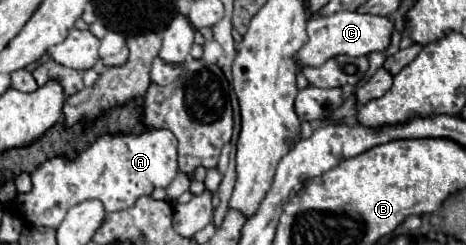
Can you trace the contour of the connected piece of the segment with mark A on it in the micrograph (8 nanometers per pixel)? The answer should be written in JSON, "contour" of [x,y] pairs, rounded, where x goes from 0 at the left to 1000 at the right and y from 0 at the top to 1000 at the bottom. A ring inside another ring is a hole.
{"contour":[[[309,527],[300,551],[215,551],[189,608],[172,616],[163,649],[124,633],[99,649],[69,698],[69,780],[43,788],[47,878],[73,927],[120,935],[150,845],[189,812],[210,812],[227,869],[275,853],[296,804],[322,796],[335,763],[365,755],[382,706],[378,600],[382,576],[361,527]]]}

